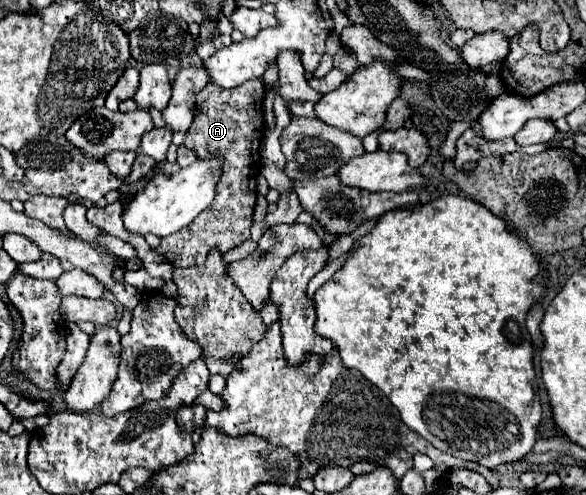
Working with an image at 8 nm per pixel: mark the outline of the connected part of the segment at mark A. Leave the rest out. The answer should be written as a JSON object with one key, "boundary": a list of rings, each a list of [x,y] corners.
{"boundary":[[[249,80],[237,88],[221,88],[217,84],[209,84],[197,94],[197,114],[187,132],[185,148],[197,152],[197,156],[201,158],[209,154],[221,154],[223,178],[217,184],[217,196],[213,200],[213,206],[203,210],[185,230],[165,236],[155,248],[155,252],[173,266],[197,266],[205,260],[211,248],[227,252],[249,238],[253,206],[257,200],[255,174],[259,174],[261,170],[259,146],[265,132],[263,94],[265,84],[261,80]]]}

